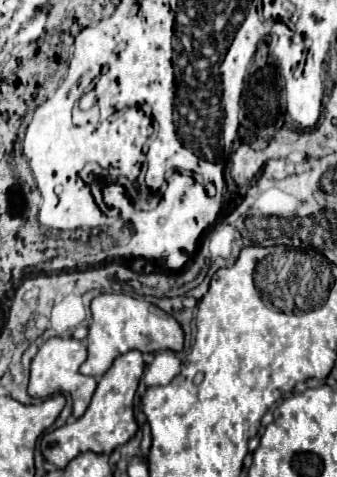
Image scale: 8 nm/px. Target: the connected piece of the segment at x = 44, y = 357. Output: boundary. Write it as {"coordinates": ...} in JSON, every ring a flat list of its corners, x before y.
{"coordinates":[[52,337,48,339,32,359,30,367,30,385,28,395,34,399,48,399,58,393,70,393,74,401,74,417,82,417,86,407,90,405,90,399,96,391,98,381,94,377,82,375,78,369,86,361,86,345,82,341,76,341,72,337]]}

